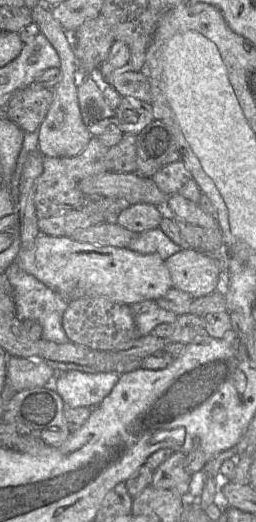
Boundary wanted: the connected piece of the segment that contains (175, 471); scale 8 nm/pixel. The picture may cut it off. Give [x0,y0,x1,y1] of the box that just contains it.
[150,451,191,497]

